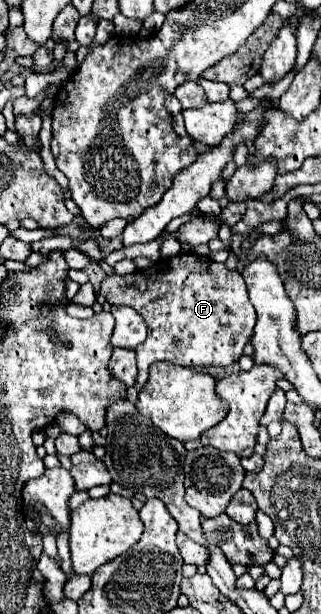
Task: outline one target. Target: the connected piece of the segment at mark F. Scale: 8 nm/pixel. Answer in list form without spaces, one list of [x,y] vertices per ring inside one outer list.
[[[180,253],[168,259],[160,259],[144,271],[134,271],[128,275],[106,275],[100,293],[110,305],[128,305],[136,309],[146,325],[148,337],[140,343],[136,351],[138,359],[138,383],[140,389],[148,381],[148,367],[156,361],[168,361],[180,367],[228,367],[244,355],[244,345],[252,337],[256,315],[248,299],[246,283],[238,271],[226,269],[224,263],[216,263],[210,257],[200,257],[196,253]]]

